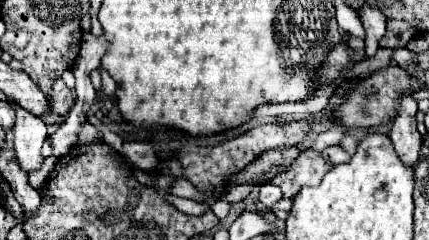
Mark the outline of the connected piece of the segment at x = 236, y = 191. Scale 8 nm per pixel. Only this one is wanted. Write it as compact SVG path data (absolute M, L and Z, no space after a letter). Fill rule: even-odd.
M250 182L250 184L232 184L232 186L228 186L228 190L226 190L226 194L222 196L224 200L228 200L228 202L238 202L238 200L244 200L248 194L250 194L250 190L256 186L256 182Z

